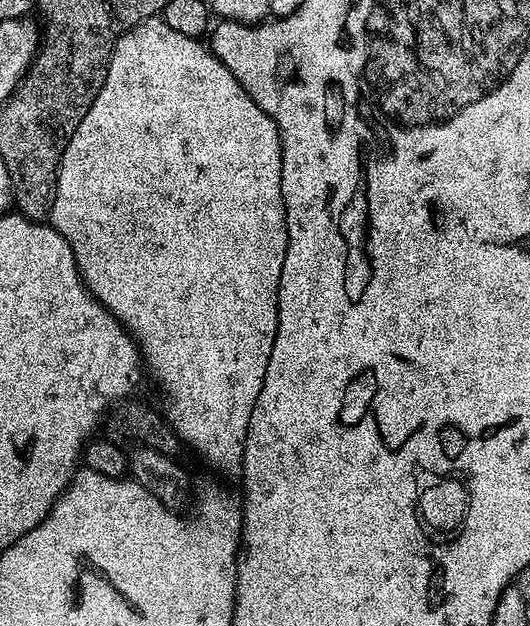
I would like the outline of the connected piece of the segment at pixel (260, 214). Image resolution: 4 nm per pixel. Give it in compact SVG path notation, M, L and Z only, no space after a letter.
M163 17L148 18L139 22L116 41L112 59L108 61L106 80L90 104L90 112L82 116L72 139L66 144L60 157L56 176L56 199L52 205L50 222L56 225L63 241L76 258L80 279L88 291L99 300L127 328L136 339L143 365L164 385L164 398L168 401L167 421L185 447L201 454L212 466L220 470L239 471L244 465L244 441L250 424L250 412L262 392L266 376L266 364L274 348L274 336L278 328L278 284L282 276L282 264L288 251L286 212L282 196L282 148L280 133L250 100L250 96L234 80L230 68L218 60L211 49L204 47L199 38L187 38L182 32L174 32Z

